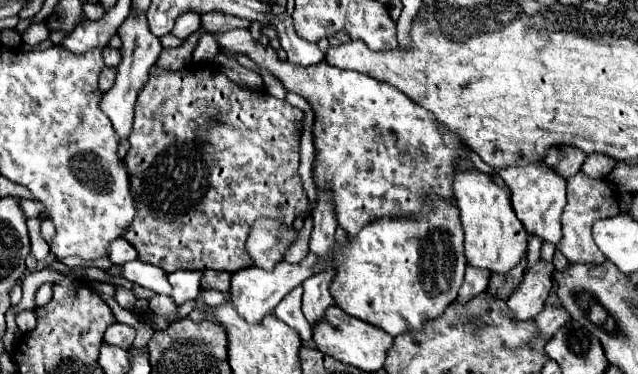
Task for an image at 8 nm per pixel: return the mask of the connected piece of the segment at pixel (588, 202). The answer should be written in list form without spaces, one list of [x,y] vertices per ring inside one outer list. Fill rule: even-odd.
[[[577,172],[575,176],[567,178],[567,206],[561,214],[561,224],[563,224],[563,238],[557,244],[557,250],[571,262],[571,264],[603,264],[605,256],[599,252],[595,240],[593,240],[593,222],[601,218],[609,218],[619,214],[617,206],[617,196],[609,188],[605,180],[595,180],[589,178],[583,172]]]

